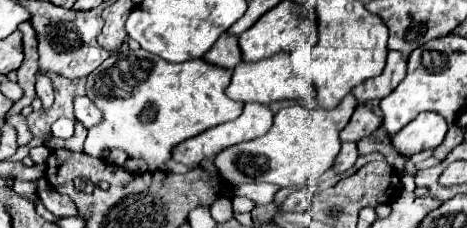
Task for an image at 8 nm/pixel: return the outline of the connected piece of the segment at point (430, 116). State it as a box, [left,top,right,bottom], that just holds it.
[390,112,446,156]

